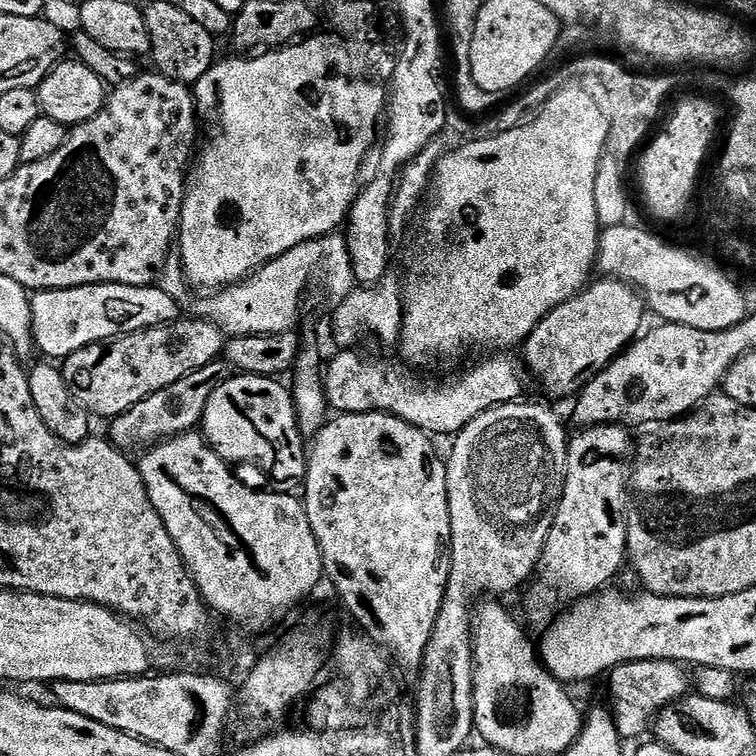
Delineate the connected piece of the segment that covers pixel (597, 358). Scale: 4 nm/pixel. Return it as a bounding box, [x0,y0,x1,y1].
[522,278,646,397]

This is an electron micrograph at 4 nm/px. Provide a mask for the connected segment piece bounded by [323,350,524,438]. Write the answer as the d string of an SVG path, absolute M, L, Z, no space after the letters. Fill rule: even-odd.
M340 350L335 353L337 356L332 361L327 361L324 373L324 393L328 399L329 409L336 414L362 414L363 412L385 412L391 416L402 418L410 422L423 432L431 434L433 437L448 436L455 437L457 432L461 432L478 414L496 407L497 404L511 404L519 401L524 392L524 384L520 381L521 365L515 364L512 360L507 360L507 355L492 354L481 364L476 364L473 368L465 370L461 376L456 376L453 380L448 380L445 384L419 384L403 363L395 364L392 360L371 360L368 356L363 356L360 350Z

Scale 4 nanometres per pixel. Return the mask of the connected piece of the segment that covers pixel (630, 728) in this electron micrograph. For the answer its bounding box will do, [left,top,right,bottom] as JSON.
[607,660,690,742]

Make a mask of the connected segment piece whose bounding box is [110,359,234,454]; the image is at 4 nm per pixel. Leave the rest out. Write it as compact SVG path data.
M218 359L178 378L174 386L166 386L162 390L150 393L142 402L138 402L111 421L111 443L125 454L140 454L147 449L155 448L157 444L171 440L173 436L193 431L204 419L210 394L214 394L214 390L218 390L220 384L231 380L233 375L233 369L223 359Z

